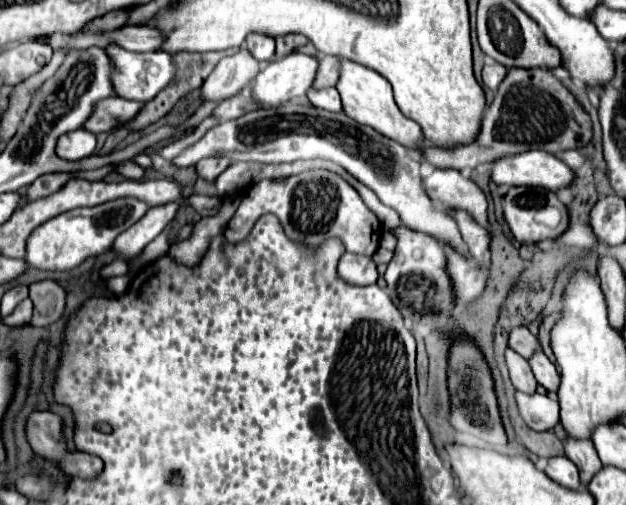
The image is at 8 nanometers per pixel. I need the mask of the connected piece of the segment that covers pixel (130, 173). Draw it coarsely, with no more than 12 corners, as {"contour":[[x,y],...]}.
{"contour":[[135,162],[117,168],[125,178],[141,180],[145,170]]}

